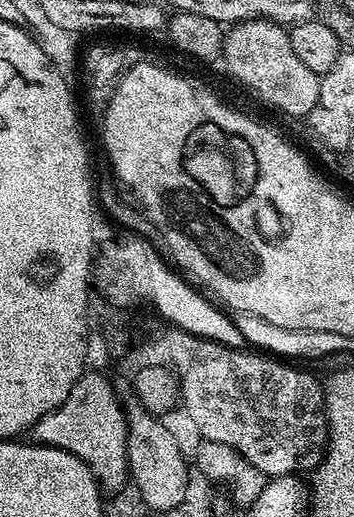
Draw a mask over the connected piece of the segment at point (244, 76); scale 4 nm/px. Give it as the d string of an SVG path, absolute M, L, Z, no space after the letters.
M242 20L225 34L223 65L241 84L246 84L261 100L289 116L308 117L319 98L319 77L291 50L288 31L274 20Z

